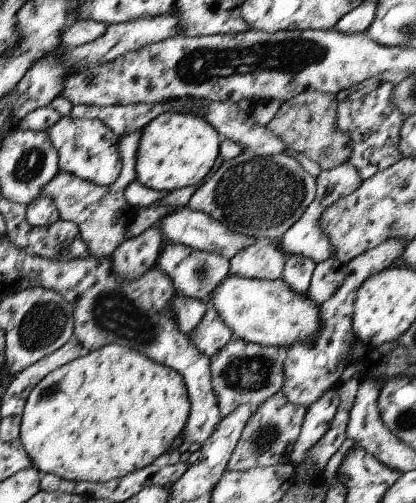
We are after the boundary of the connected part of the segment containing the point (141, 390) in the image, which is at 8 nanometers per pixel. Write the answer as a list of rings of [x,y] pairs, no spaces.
[[[108,344],[97,350],[84,353],[74,361],[51,371],[31,389],[30,395],[27,397],[23,414],[21,417],[20,439],[25,447],[28,457],[31,459],[31,465],[40,473],[52,474],[56,477],[72,480],[77,482],[107,482],[117,480],[125,475],[131,474],[133,471],[145,468],[154,463],[155,459],[166,457],[173,442],[183,433],[189,413],[191,403],[187,392],[186,384],[182,376],[172,368],[164,364],[152,361],[139,351],[128,349],[128,346],[120,344]]]

